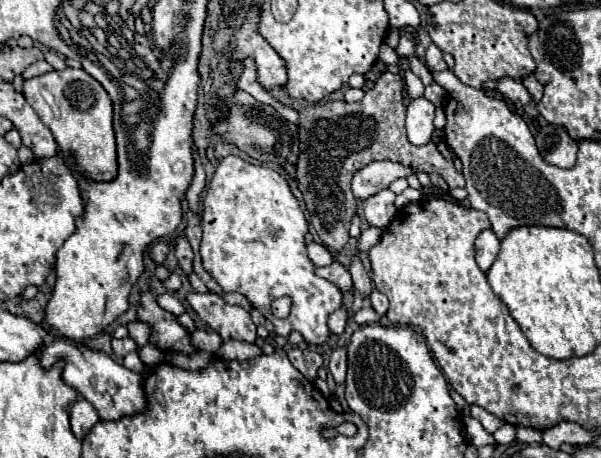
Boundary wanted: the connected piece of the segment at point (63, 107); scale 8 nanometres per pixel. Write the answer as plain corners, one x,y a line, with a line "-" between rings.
83,68
51,70
43,76
25,80
23,96
39,114
43,124
53,132
61,150
75,154
75,168
93,180
109,182
115,178
115,134
113,108
105,88
91,78

